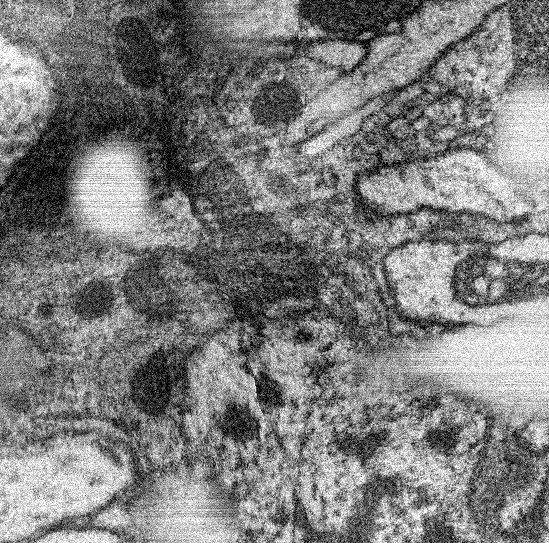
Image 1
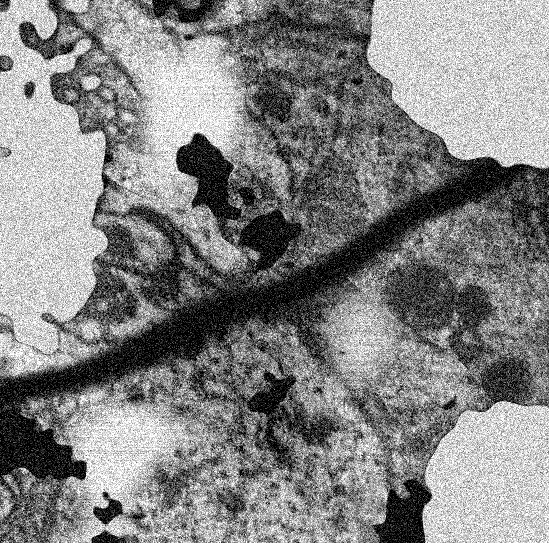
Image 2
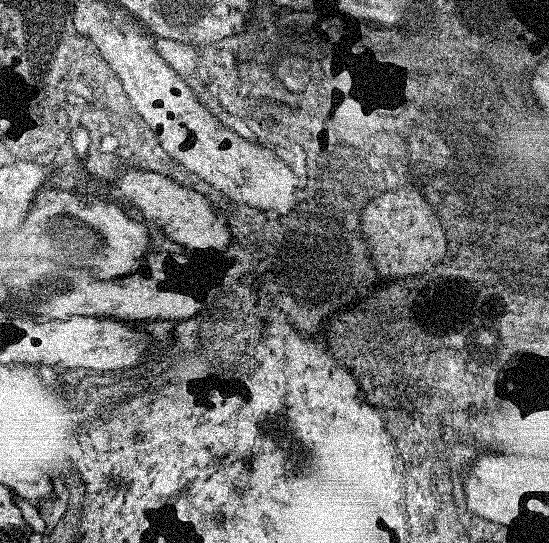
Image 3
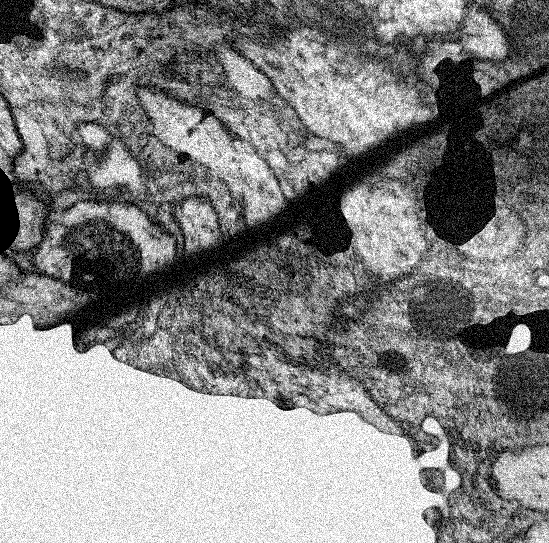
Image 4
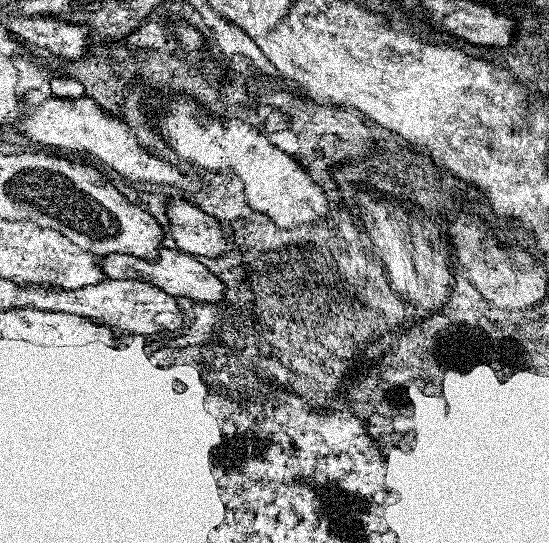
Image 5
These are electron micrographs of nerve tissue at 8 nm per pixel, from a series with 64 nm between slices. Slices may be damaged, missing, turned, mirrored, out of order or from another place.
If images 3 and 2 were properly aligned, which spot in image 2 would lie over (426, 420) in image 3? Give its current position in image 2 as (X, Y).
(427, 429)

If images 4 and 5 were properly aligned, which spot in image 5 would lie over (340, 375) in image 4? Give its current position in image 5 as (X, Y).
(340, 409)

